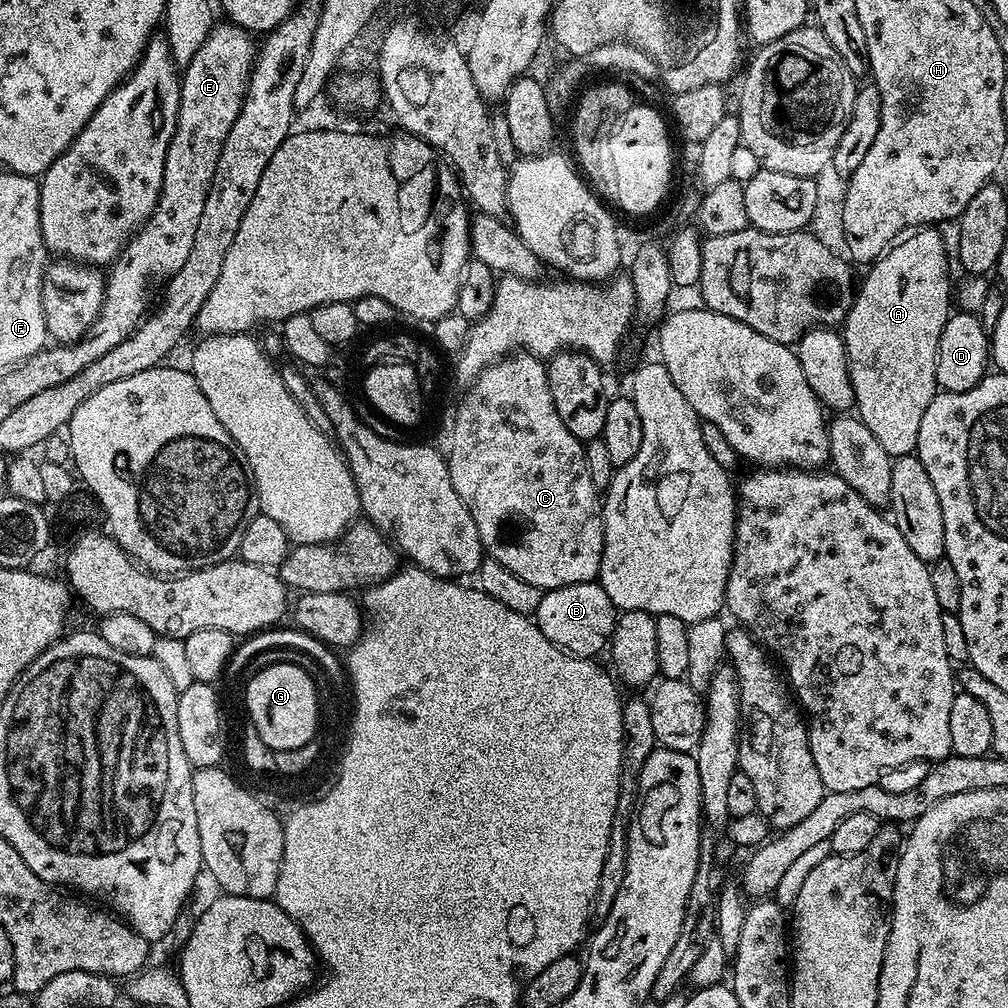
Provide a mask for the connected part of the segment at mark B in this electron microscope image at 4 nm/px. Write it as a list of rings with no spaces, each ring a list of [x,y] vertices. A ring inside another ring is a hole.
[[[597,581],[590,583],[572,583],[568,587],[547,589],[541,598],[536,610],[534,619],[542,634],[549,638],[555,645],[574,656],[581,656],[584,659],[598,656],[598,652],[609,645],[613,630],[616,628],[618,610],[613,602],[607,597],[606,592]]]

